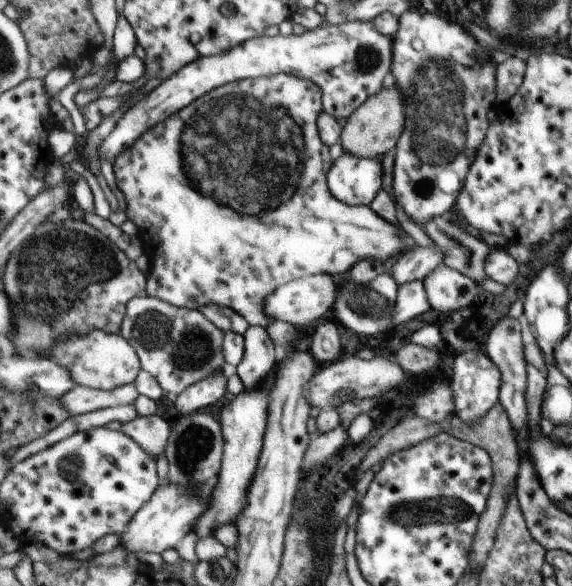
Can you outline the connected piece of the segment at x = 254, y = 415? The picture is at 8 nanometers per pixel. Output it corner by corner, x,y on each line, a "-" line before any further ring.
262,388
260,392
248,394
244,391
242,396
236,396
234,402
221,412
222,424
226,428
226,460
220,474
220,484
214,488
211,507
203,514
195,526
198,540
215,534
216,528
226,523
236,523
237,518
248,504
248,486
252,484
260,456
264,450
264,440
268,432
268,418
270,418
270,388

